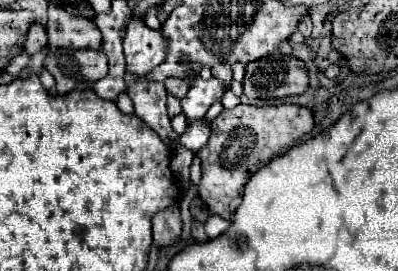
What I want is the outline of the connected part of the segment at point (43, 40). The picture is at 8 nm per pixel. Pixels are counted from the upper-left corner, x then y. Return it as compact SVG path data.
M33 23L29 27L29 35L27 35L27 41L25 41L25 51L35 55L45 45L47 45L47 29L41 23Z

